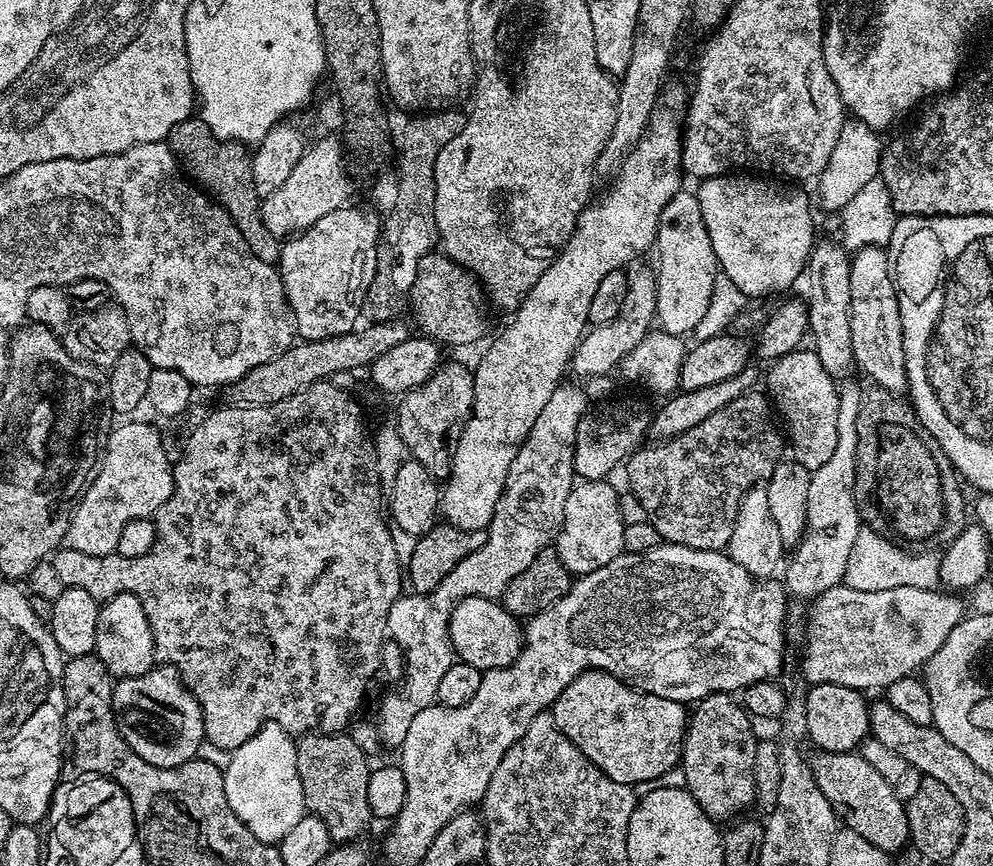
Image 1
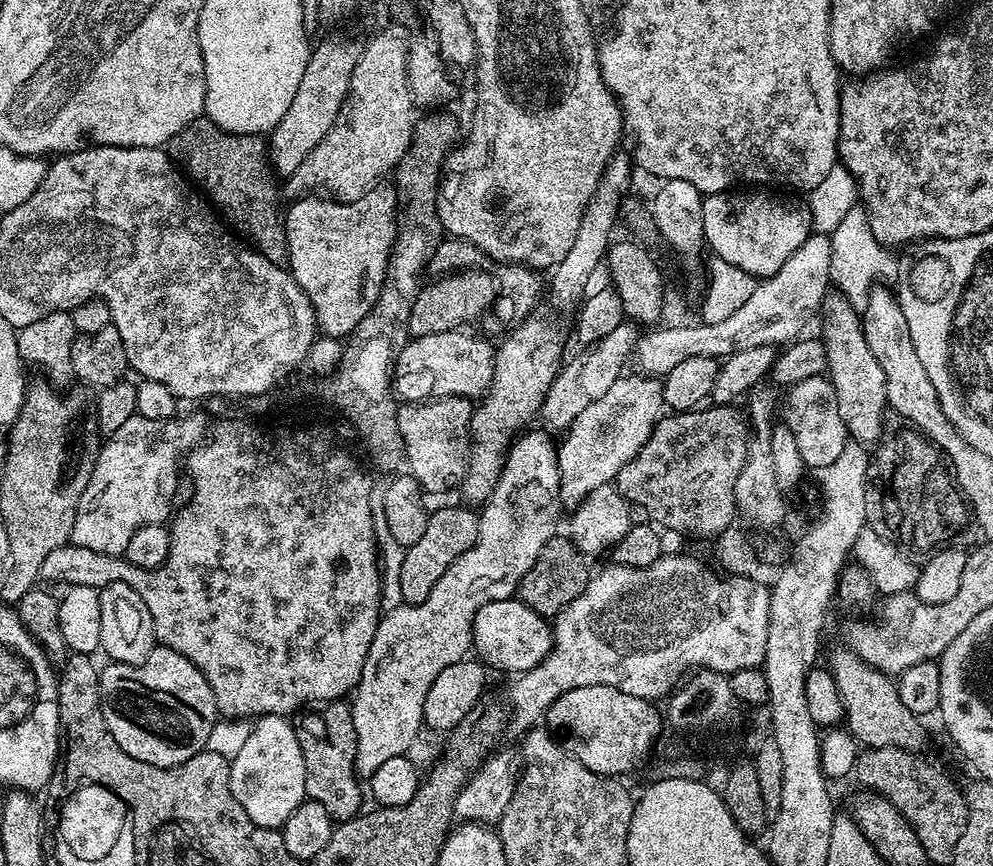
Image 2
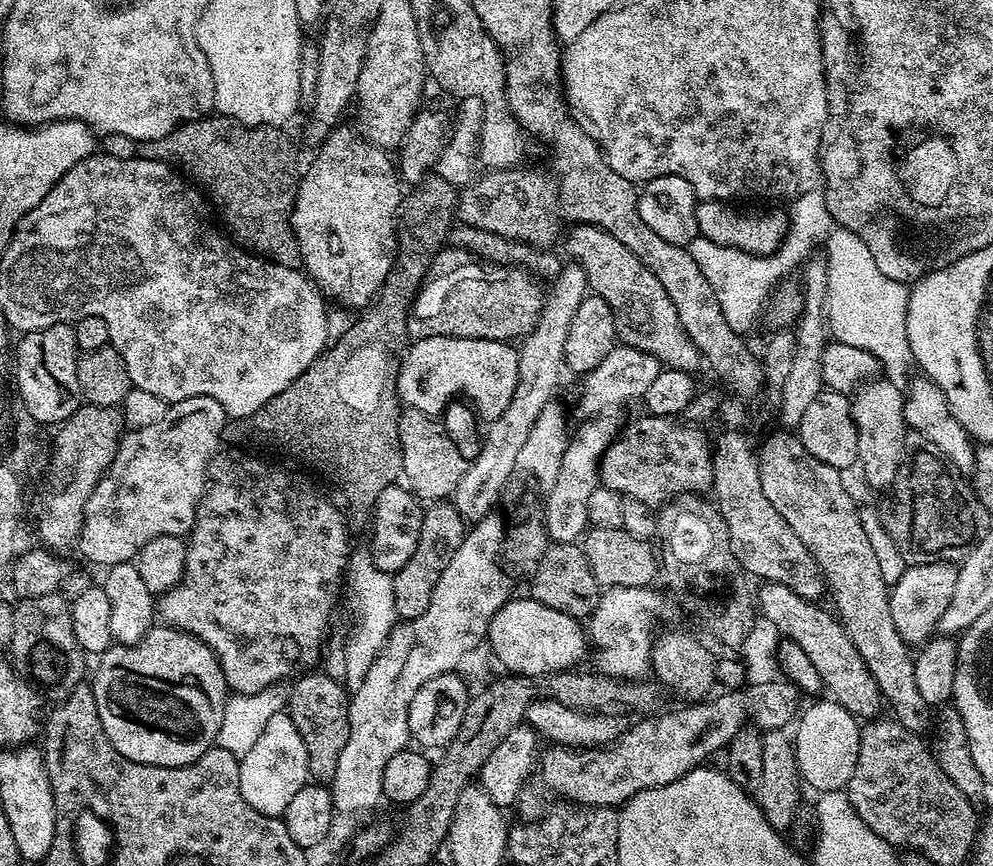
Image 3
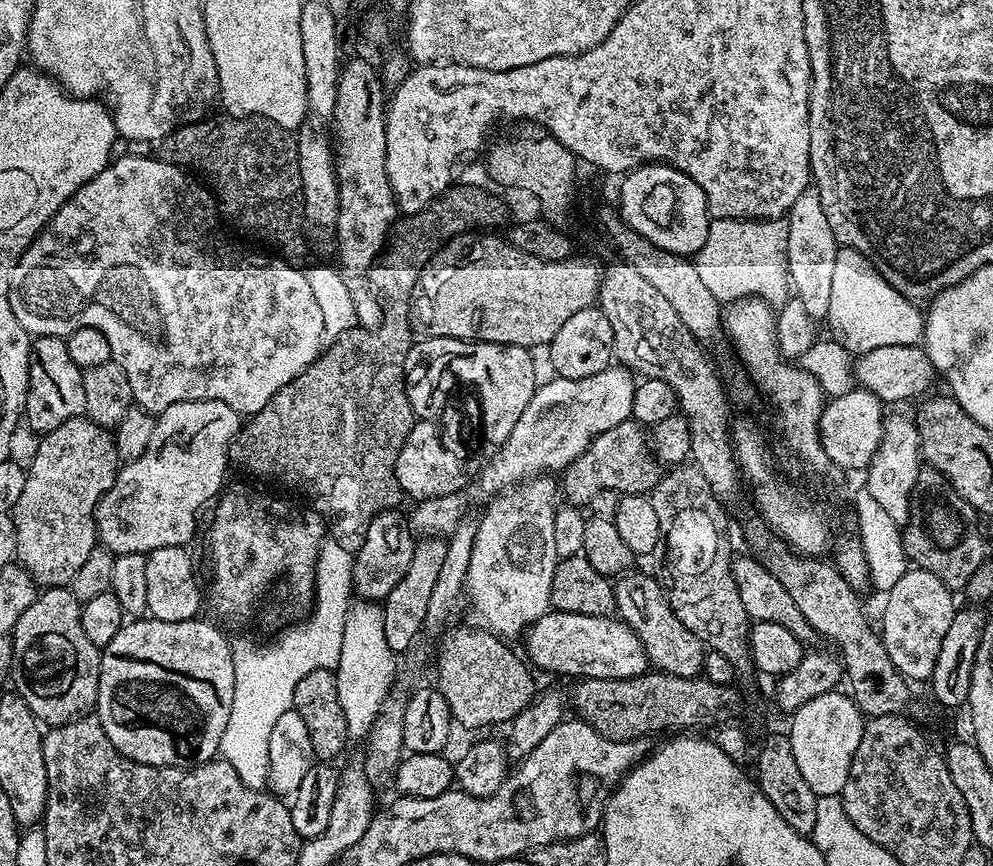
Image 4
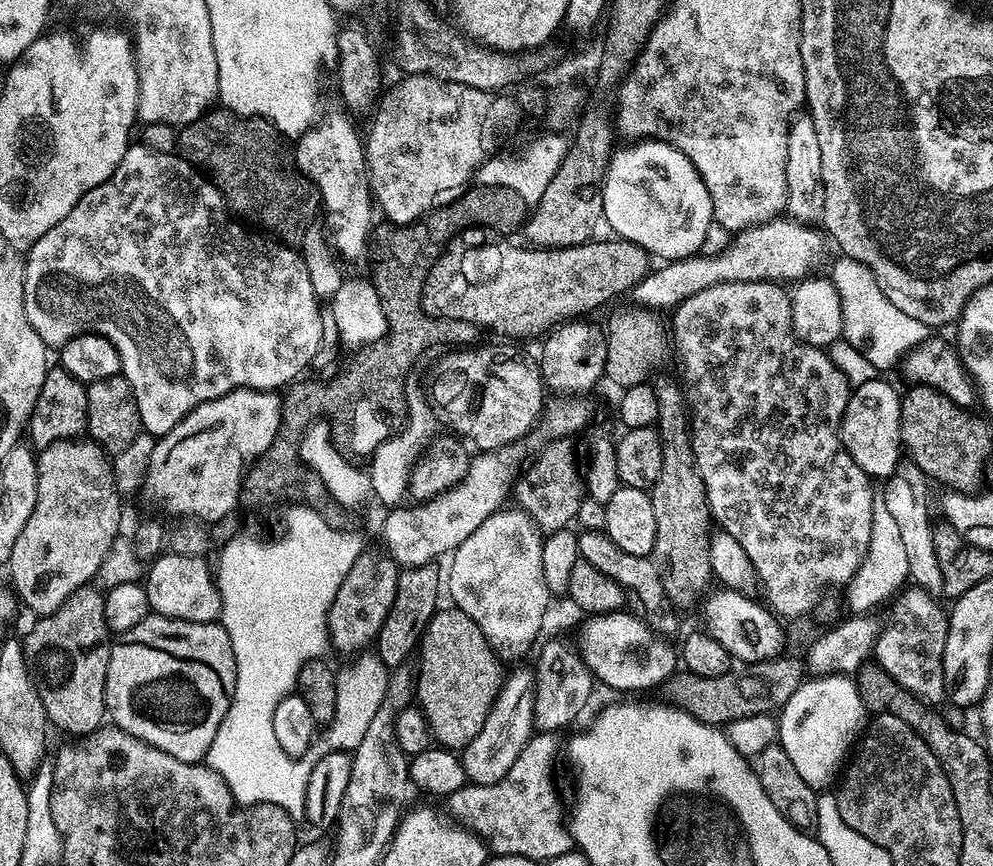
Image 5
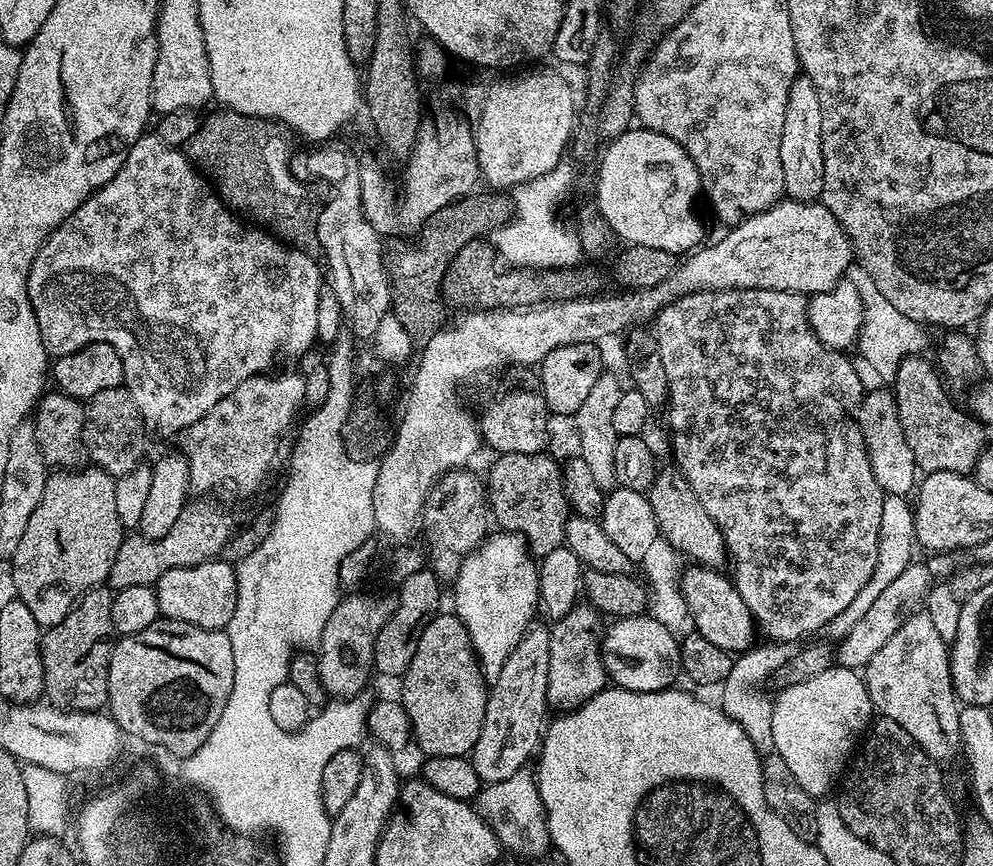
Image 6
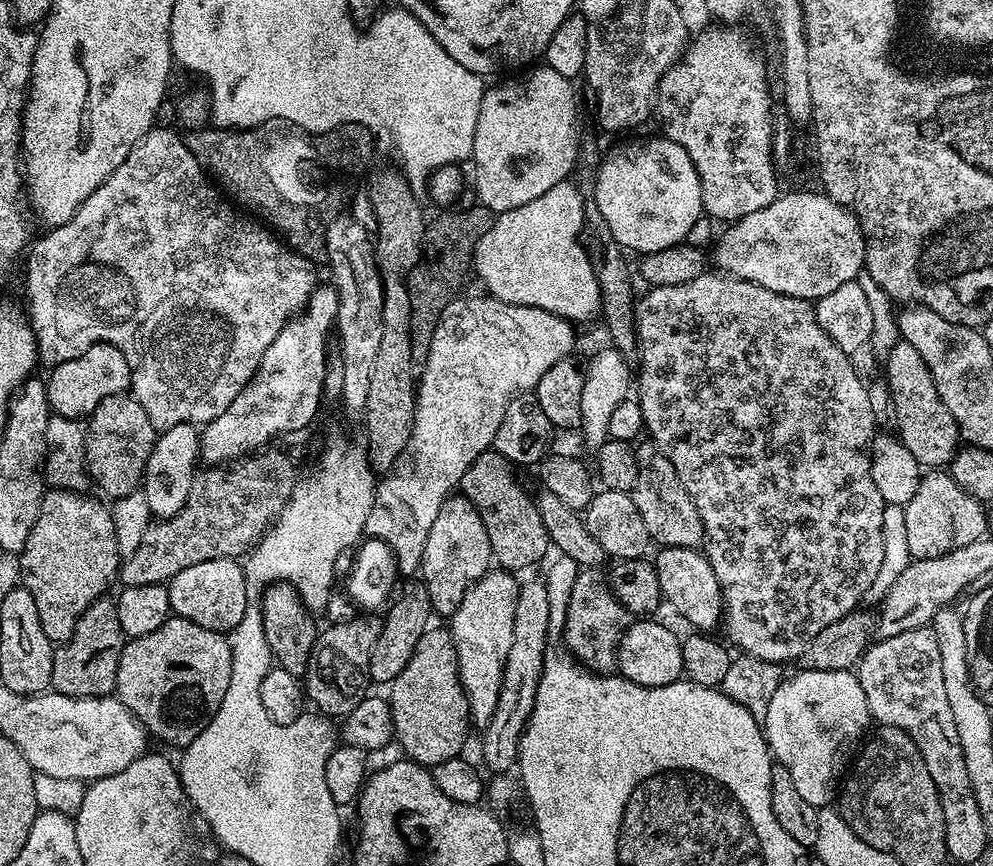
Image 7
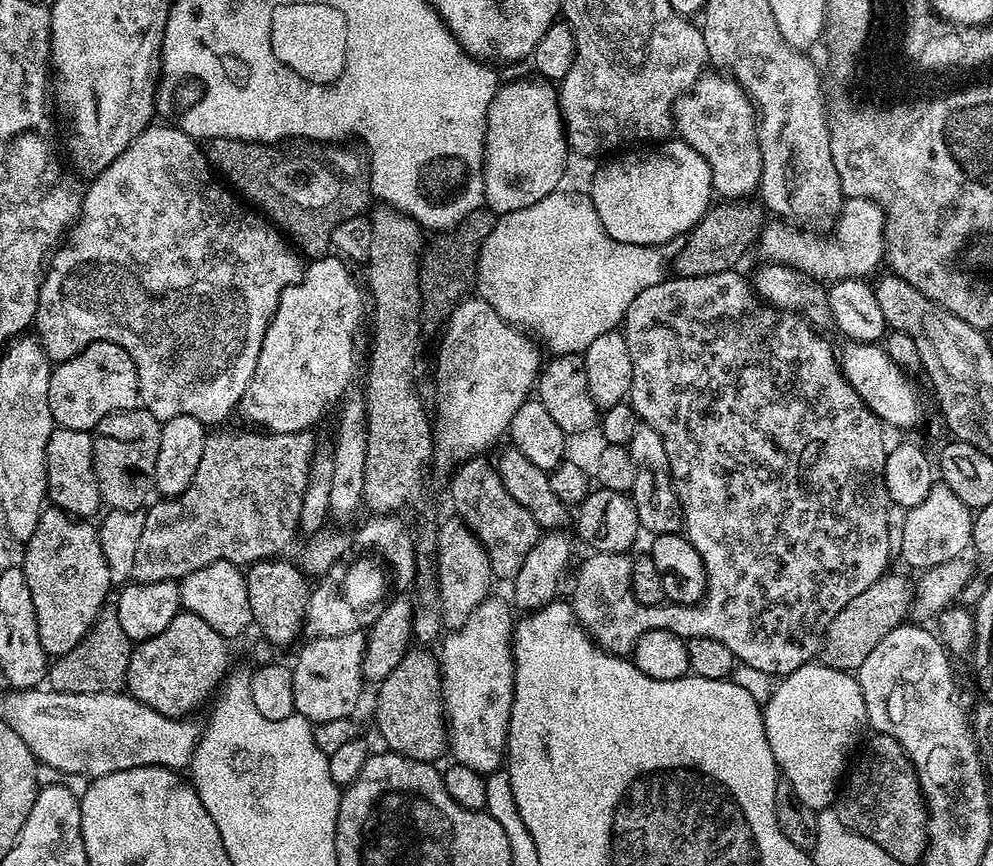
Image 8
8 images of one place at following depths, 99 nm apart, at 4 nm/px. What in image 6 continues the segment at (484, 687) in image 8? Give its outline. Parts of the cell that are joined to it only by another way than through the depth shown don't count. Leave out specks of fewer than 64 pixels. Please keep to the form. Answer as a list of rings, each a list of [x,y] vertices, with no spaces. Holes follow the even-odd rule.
[[[496,530],[480,543],[479,548],[465,558],[458,570],[454,581],[456,587],[454,612],[469,632],[469,642],[479,660],[481,674],[488,682],[496,680],[498,674],[502,674],[502,666],[506,666],[506,658],[510,658],[510,650],[518,646],[526,630],[532,627],[537,619],[536,610],[538,612],[541,607],[537,569],[537,561],[530,555],[528,544],[523,536],[517,536],[515,532]]]

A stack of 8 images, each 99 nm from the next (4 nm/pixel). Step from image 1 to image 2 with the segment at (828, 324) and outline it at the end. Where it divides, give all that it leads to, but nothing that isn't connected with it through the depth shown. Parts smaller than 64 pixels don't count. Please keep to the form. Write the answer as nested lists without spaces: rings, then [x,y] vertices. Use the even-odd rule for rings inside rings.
[[[841,294],[826,295],[822,307],[822,318],[823,316],[822,339],[828,359],[826,376],[832,381],[832,389],[836,392],[838,414],[842,414],[842,422],[848,427],[849,435],[855,443],[875,445],[884,427],[888,408],[886,374],[882,374],[878,358],[874,358],[870,346],[866,346],[861,313],[847,297]]]

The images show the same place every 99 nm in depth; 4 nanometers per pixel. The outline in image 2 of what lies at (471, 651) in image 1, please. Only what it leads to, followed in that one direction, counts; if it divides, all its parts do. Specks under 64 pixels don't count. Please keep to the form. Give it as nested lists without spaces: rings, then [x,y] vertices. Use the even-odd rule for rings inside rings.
[[[518,598],[486,602],[478,610],[472,627],[472,647],[475,655],[489,669],[517,674],[538,666],[552,649],[552,626],[545,617],[539,616],[530,606]]]

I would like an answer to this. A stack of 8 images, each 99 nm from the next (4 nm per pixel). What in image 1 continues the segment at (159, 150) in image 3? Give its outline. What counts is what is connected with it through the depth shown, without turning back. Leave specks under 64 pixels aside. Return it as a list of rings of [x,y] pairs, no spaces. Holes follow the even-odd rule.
[[[189,118],[178,122],[174,130],[170,130],[167,138],[168,149],[176,155],[183,171],[215,203],[221,204],[230,214],[234,226],[238,226],[238,234],[250,246],[254,258],[262,258],[262,262],[276,264],[280,259],[281,241],[270,230],[266,230],[264,219],[260,213],[262,198],[258,190],[254,190],[254,174],[252,173],[252,152],[249,145],[239,140],[220,140],[206,126],[203,119]]]

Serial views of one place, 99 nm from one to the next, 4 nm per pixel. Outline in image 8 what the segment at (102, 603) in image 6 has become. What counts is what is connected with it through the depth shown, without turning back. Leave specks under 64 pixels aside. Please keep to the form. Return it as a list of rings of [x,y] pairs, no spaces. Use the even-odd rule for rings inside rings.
[[[105,610],[94,622],[92,629],[70,650],[70,654],[57,656],[51,661],[46,684],[53,692],[70,694],[98,694],[118,692],[125,687],[128,679],[128,663],[132,657],[134,642],[122,630],[115,610]]]

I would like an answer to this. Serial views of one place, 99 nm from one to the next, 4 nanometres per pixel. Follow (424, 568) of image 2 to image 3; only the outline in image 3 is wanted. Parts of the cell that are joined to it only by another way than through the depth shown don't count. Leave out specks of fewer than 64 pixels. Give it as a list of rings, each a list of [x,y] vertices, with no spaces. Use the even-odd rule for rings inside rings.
[[[436,502],[425,507],[422,518],[422,530],[418,534],[418,546],[414,554],[410,554],[410,562],[402,566],[392,576],[394,586],[394,605],[401,621],[407,622],[418,618],[430,606],[430,594],[434,594],[434,586],[438,586],[438,578],[442,578],[442,570],[450,566],[450,558],[458,546],[462,546],[466,521],[460,516],[452,502]]]

